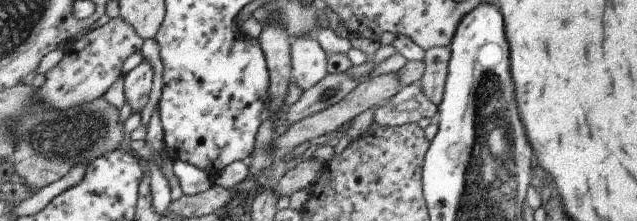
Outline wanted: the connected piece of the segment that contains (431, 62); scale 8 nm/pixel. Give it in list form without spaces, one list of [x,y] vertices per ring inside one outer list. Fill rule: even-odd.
[[[449,45],[431,47],[425,51],[424,63],[426,67],[420,84],[423,92],[437,108],[441,104],[446,87],[450,54]]]

